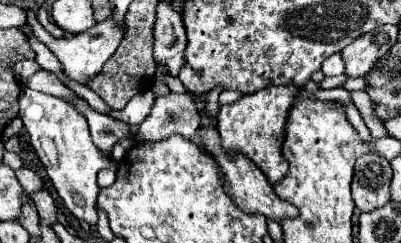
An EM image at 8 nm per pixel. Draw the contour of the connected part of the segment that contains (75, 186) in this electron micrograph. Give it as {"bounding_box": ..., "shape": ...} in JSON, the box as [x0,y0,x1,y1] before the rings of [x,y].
{"bounding_box":[19,88,111,226],"shape":[[[23,88],[19,96],[19,106],[21,106],[19,118],[23,120],[29,132],[31,146],[35,148],[37,158],[45,166],[45,172],[53,182],[57,194],[61,196],[63,204],[77,220],[87,220],[91,226],[97,224],[97,210],[95,210],[99,194],[97,172],[101,168],[107,168],[111,164],[111,158],[105,158],[99,152],[99,148],[91,142],[85,116],[71,102],[29,88]]]}

